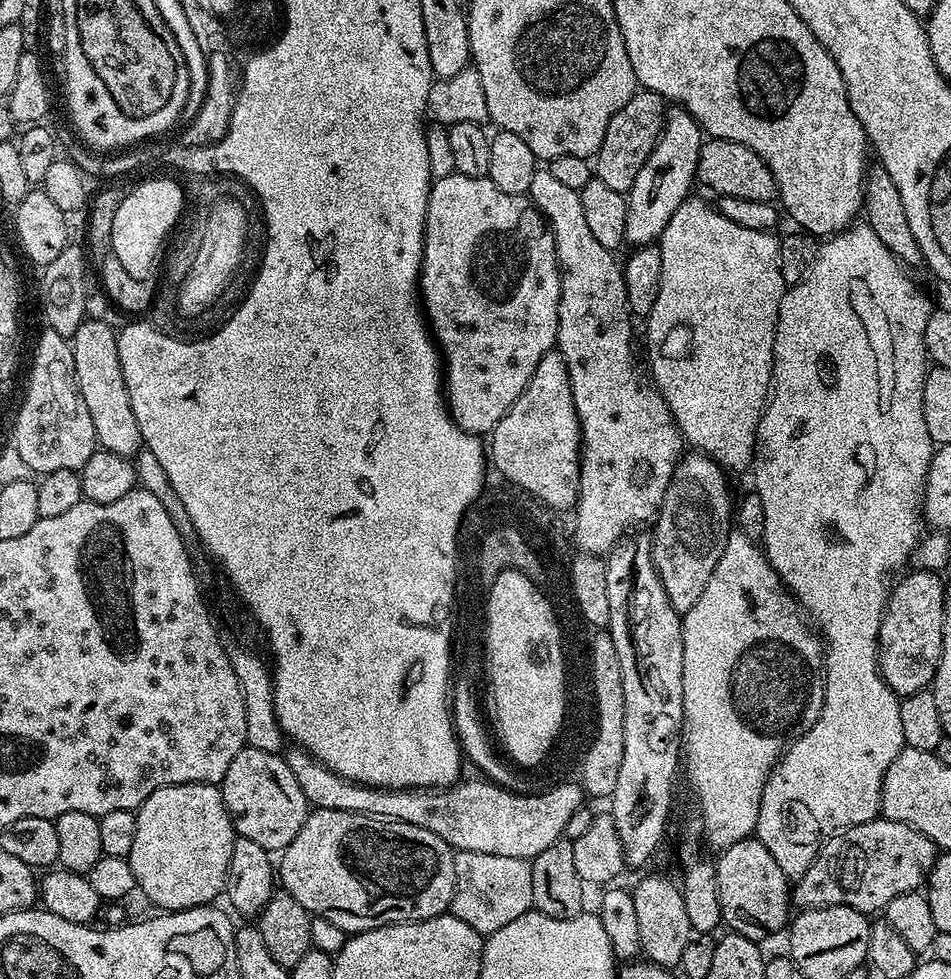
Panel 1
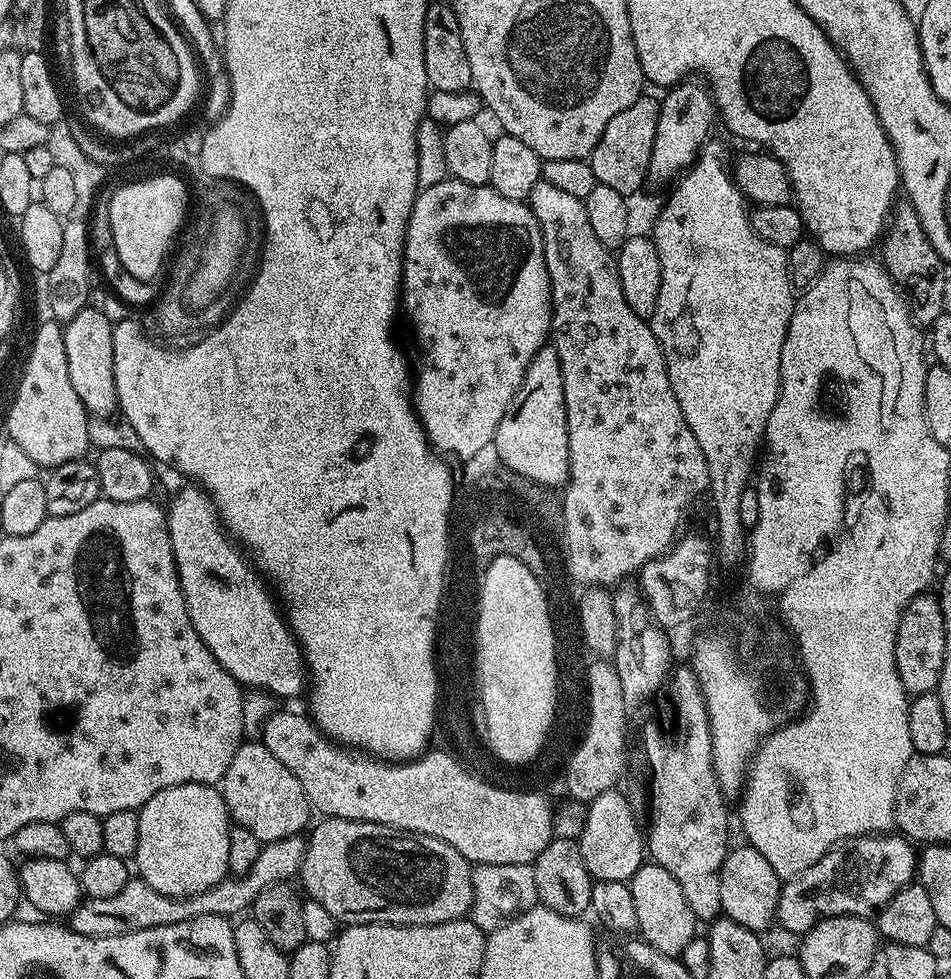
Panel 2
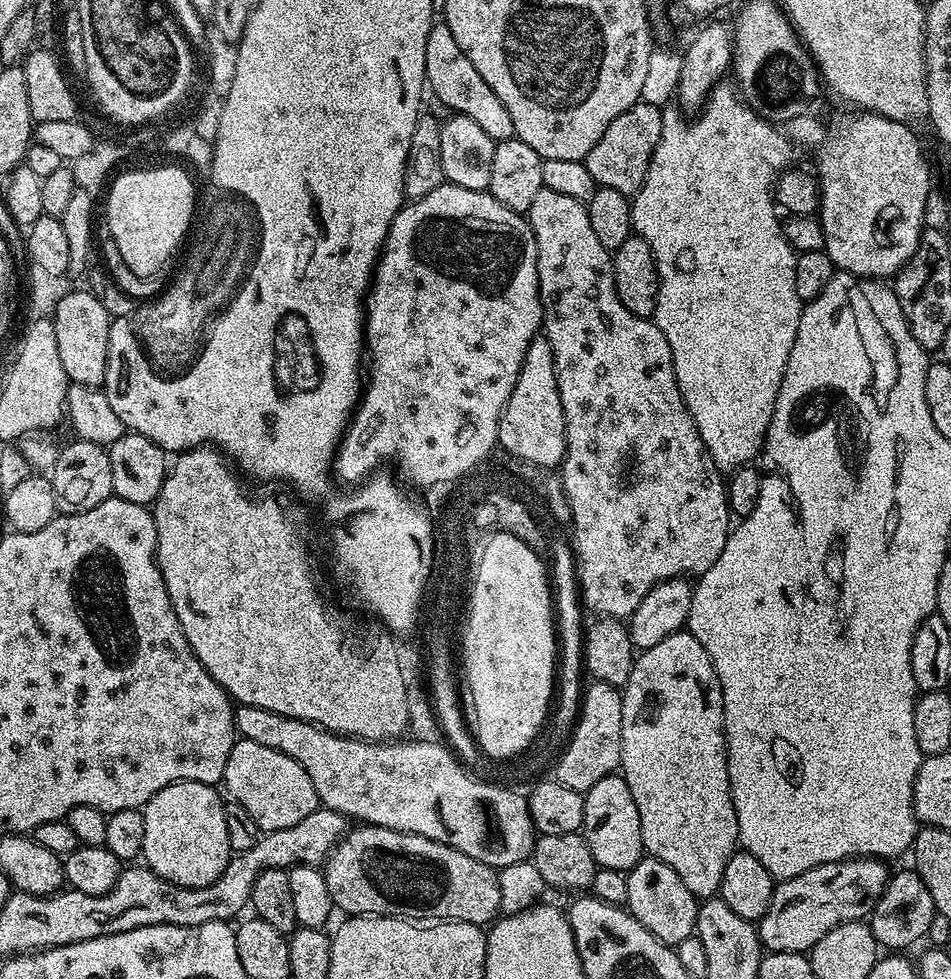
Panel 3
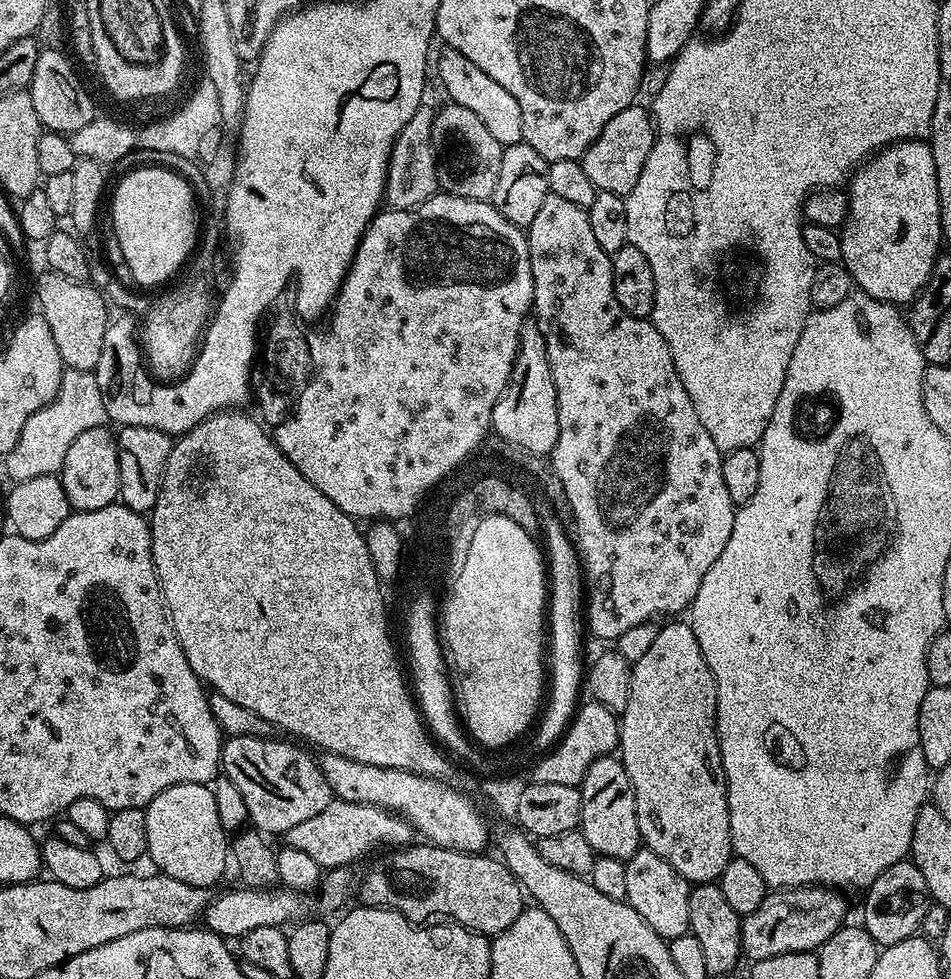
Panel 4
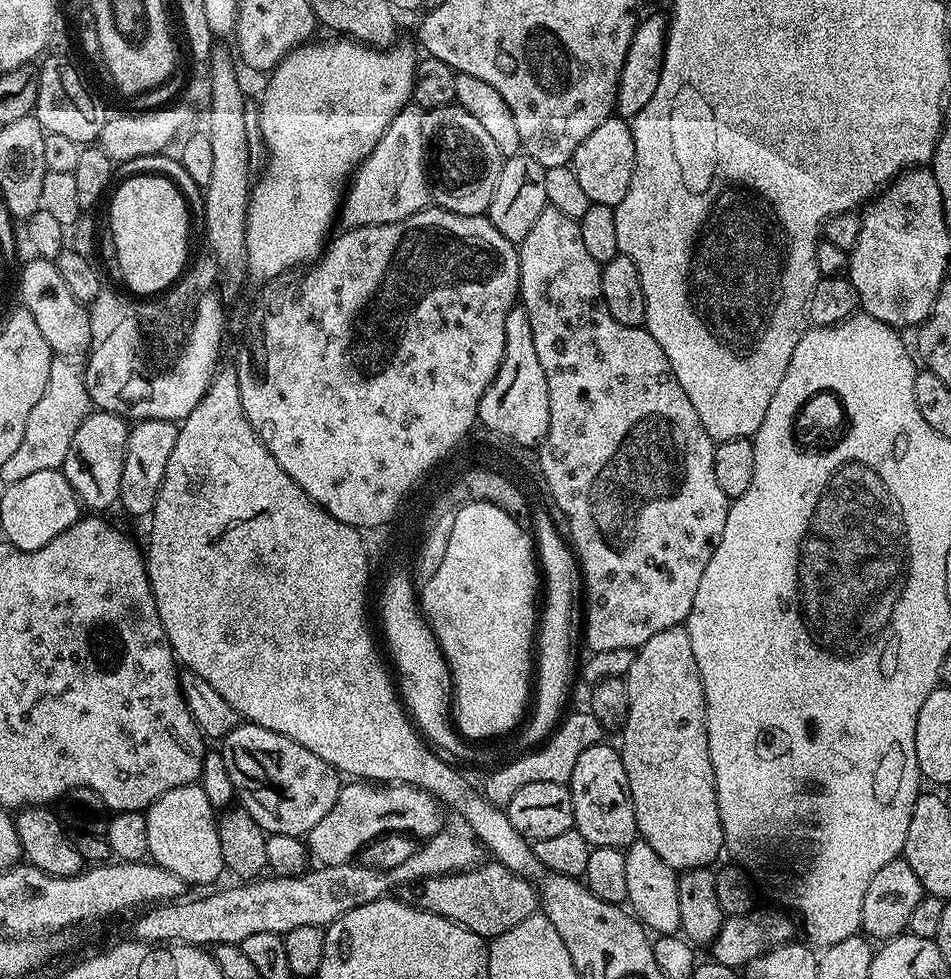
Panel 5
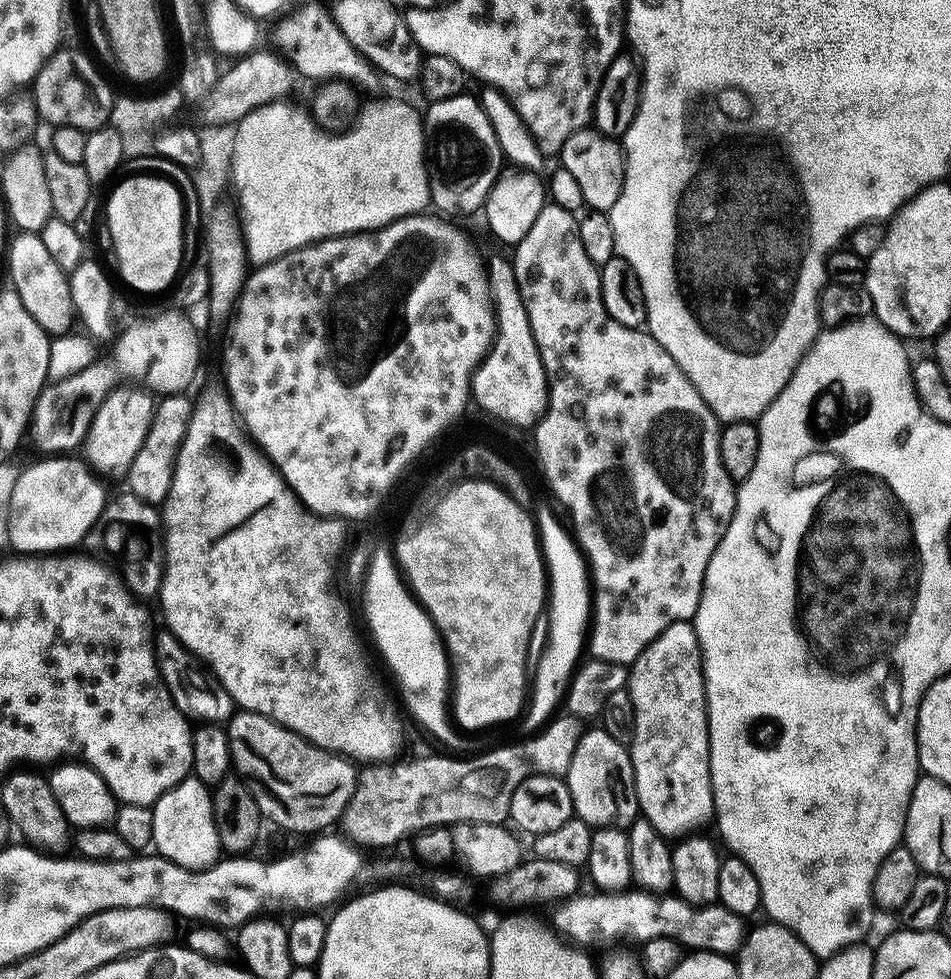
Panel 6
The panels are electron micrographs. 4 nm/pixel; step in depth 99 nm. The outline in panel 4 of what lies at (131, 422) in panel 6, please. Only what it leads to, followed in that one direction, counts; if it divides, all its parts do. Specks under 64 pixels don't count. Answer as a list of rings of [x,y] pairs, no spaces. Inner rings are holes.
[[[101,426],[94,430],[85,430],[74,438],[70,450],[66,450],[66,462],[58,473],[62,486],[66,490],[69,505],[77,512],[98,510],[107,504],[117,503],[120,494],[118,478],[118,446],[113,429]]]

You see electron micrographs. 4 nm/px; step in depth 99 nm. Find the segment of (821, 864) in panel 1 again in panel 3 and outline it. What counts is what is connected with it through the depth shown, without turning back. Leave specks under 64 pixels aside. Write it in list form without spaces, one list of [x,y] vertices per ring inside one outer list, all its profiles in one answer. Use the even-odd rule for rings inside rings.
[[[857,856],[838,862],[826,862],[822,866],[814,866],[814,870],[806,870],[806,874],[779,881],[772,889],[766,914],[758,922],[761,945],[768,952],[807,953],[823,936],[830,934],[830,930],[849,924],[851,920],[863,921],[888,885],[888,867],[889,865],[879,858]]]

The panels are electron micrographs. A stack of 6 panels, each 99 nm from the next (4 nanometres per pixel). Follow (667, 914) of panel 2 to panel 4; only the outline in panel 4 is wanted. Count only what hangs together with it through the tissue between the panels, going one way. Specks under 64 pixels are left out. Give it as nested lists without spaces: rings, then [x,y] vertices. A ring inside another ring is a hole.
[[[641,847],[626,861],[626,902],[663,940],[689,935],[691,893],[692,888],[682,874],[678,874],[666,858],[654,854],[649,848]]]

